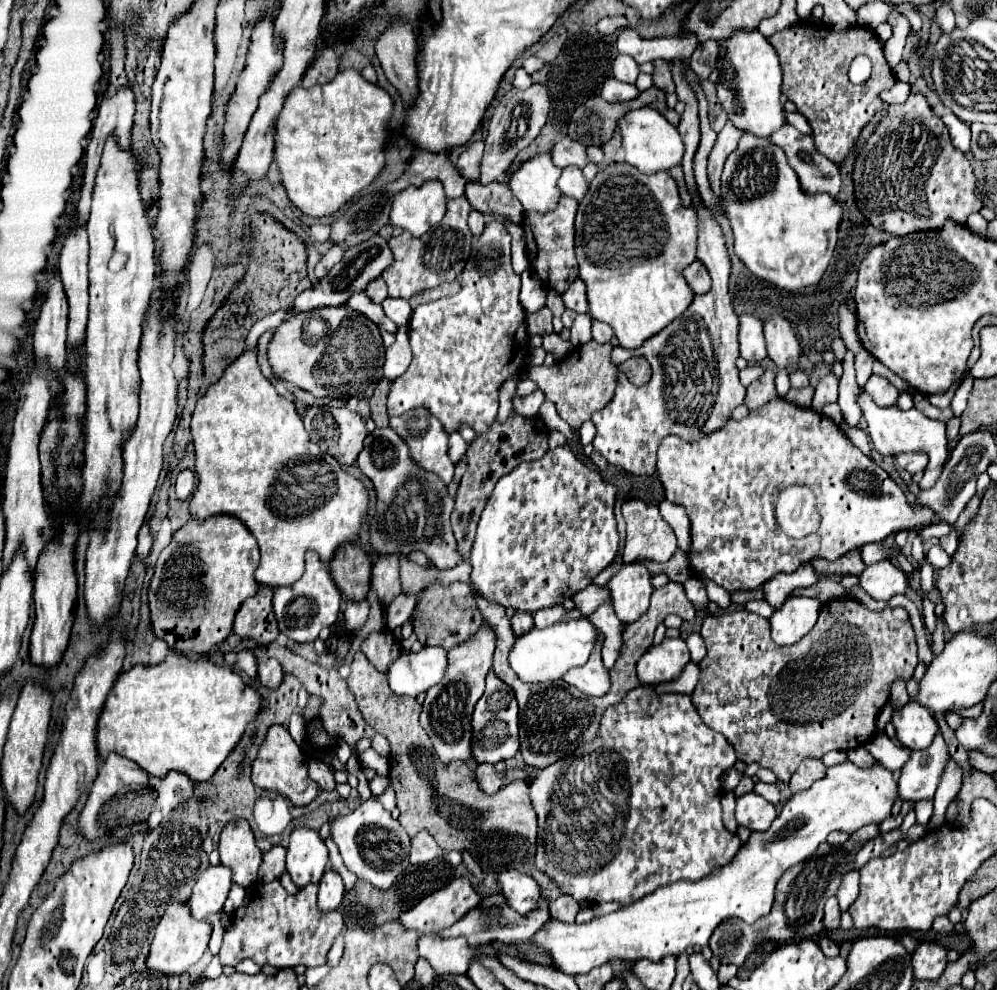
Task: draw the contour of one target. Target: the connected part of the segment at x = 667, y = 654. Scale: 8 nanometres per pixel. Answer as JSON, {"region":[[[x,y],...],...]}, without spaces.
{"region":[[[669,639],[659,647],[651,647],[637,665],[637,677],[643,685],[655,687],[659,683],[669,683],[681,677],[685,665],[691,661],[689,649],[683,639]]]}

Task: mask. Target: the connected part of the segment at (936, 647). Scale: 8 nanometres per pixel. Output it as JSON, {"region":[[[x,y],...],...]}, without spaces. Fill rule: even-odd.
{"region":[[[937,615],[937,627],[935,627],[935,631],[931,633],[931,649],[933,649],[933,653],[941,653],[941,651],[943,651],[943,645],[945,645],[943,629],[945,629],[943,615]]]}

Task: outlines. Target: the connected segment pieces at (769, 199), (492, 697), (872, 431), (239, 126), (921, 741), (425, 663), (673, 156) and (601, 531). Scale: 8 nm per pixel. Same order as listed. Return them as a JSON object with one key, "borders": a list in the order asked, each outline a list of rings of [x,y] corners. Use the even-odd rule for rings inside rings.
{"borders":[[[[745,133],[725,161],[719,203],[735,237],[735,253],[755,277],[787,291],[819,283],[833,257],[843,205],[827,193],[805,193],[781,147]]],[[[493,673],[487,675],[487,689],[479,703],[475,705],[473,713],[473,733],[475,733],[475,759],[477,763],[497,763],[513,759],[519,751],[519,735],[517,735],[517,701],[515,693],[509,685],[505,685]]],[[[863,391],[859,393],[859,407],[861,407],[863,415],[865,415],[865,421],[867,421],[867,427],[869,427],[867,431],[869,431],[869,437],[873,441],[875,451],[879,451],[881,455],[925,453],[929,457],[929,463],[925,467],[925,475],[923,475],[919,487],[931,489],[939,481],[939,477],[941,477],[941,473],[943,473],[943,469],[947,465],[947,459],[949,459],[949,443],[947,443],[947,437],[945,437],[945,423],[929,419],[917,409],[901,411],[897,405],[879,407]]],[[[263,17],[251,35],[251,47],[249,47],[249,55],[247,55],[247,65],[237,81],[237,89],[235,95],[231,97],[231,101],[227,103],[227,123],[223,127],[223,135],[225,135],[225,151],[223,151],[223,159],[225,161],[233,161],[237,157],[237,149],[241,147],[243,141],[243,133],[247,131],[247,125],[257,109],[257,101],[261,97],[261,93],[267,89],[271,77],[279,71],[281,67],[281,43],[275,39],[273,35],[273,23],[271,17]]],[[[909,701],[901,711],[893,713],[897,739],[907,749],[927,749],[939,731],[939,725],[929,709]]],[[[423,647],[419,653],[401,655],[389,667],[391,691],[417,697],[437,685],[447,673],[447,651],[441,647]]],[[[641,107],[641,109],[627,113],[619,123],[619,131],[623,135],[625,161],[647,175],[653,175],[659,171],[669,171],[671,167],[677,167],[683,159],[685,147],[683,147],[683,141],[677,133],[677,129],[661,113],[657,113],[651,107]]],[[[567,445],[549,449],[537,461],[517,465],[495,483],[495,489],[481,513],[469,557],[473,593],[483,595],[491,603],[499,603],[505,609],[523,613],[561,605],[565,595],[573,597],[585,589],[615,559],[619,533],[613,503],[613,487],[605,483],[597,471],[589,471]]]]}

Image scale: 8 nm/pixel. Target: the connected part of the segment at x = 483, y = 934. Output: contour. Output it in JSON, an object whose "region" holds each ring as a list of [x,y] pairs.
{"region":[[[495,893],[487,899],[483,899],[479,905],[475,905],[473,909],[469,909],[459,921],[455,921],[449,929],[443,929],[437,933],[437,937],[441,939],[453,939],[453,937],[465,937],[467,943],[473,949],[479,949],[483,945],[491,945],[491,943],[501,943],[501,945],[515,945],[521,941],[527,941],[531,937],[531,933],[535,933],[535,929],[539,929],[539,925],[543,925],[543,921],[547,921],[547,917],[551,917],[549,913],[549,899],[541,899],[537,909],[533,909],[527,915],[519,915],[517,911],[513,911],[513,907],[507,903],[503,893]]]}

